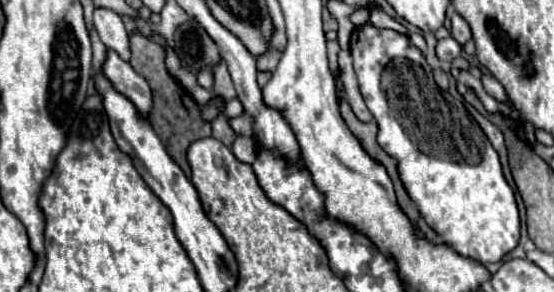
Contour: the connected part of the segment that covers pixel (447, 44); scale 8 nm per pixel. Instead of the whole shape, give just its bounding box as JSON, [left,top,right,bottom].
[436,37,462,61]

